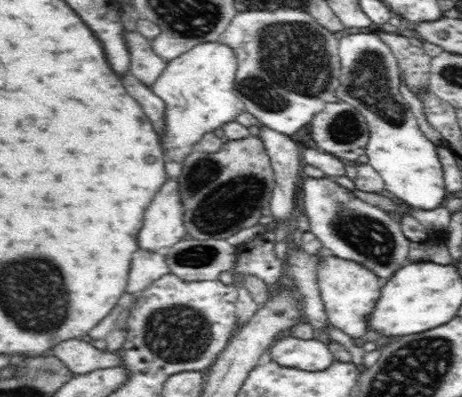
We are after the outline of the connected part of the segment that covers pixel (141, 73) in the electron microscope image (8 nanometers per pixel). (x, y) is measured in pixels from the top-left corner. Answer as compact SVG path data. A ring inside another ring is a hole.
M123 30L123 39L131 57L130 73L137 80L151 87L157 77L165 70L166 62L152 49L150 40L138 31Z

